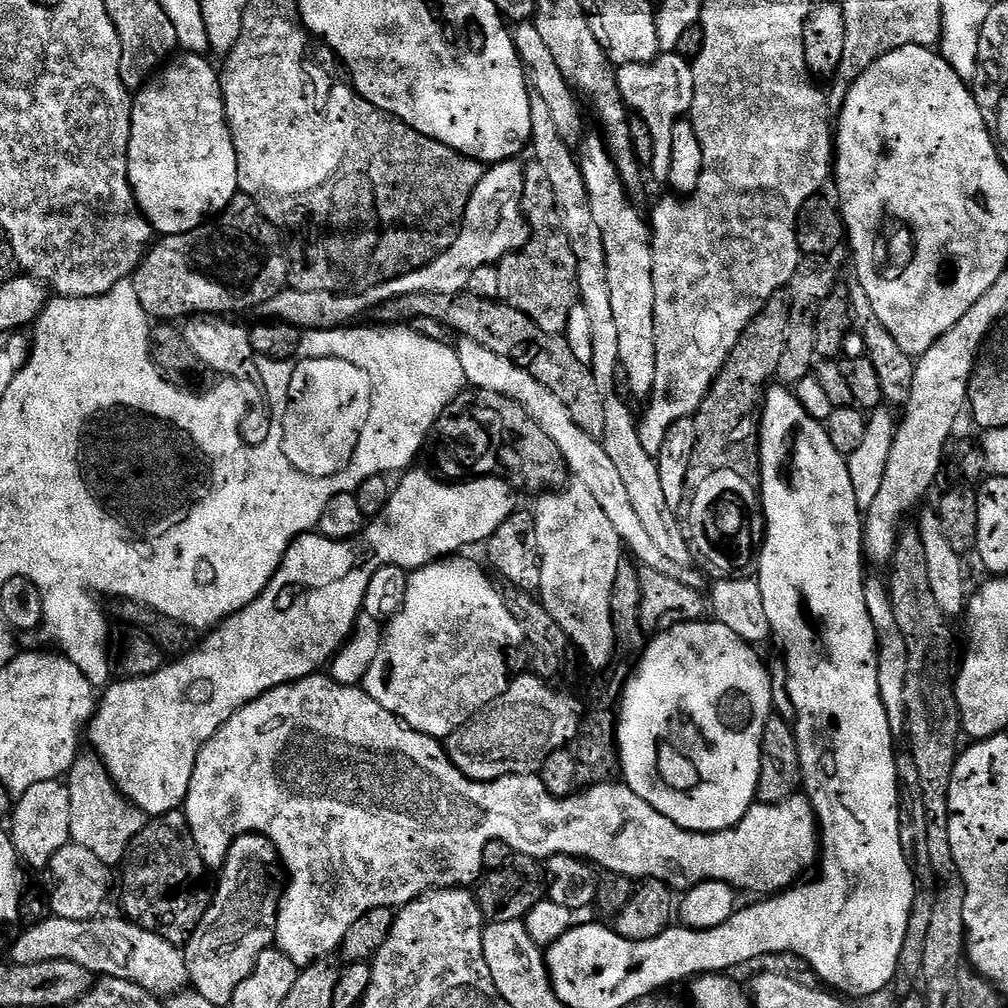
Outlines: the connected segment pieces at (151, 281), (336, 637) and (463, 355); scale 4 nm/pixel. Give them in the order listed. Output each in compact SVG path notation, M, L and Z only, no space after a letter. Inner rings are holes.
M238 194L226 205L224 211L219 213L218 218L213 219L211 223L205 222L201 224L200 227L190 230L189 232L183 232L177 236L165 236L157 239L155 243L149 247L144 259L140 261L138 271L130 280L130 287L136 292L136 300L142 302L142 310L146 310L148 317L155 318L160 322L180 322L185 318L191 318L197 314L232 314L228 312L248 312L251 308L260 310L263 309L266 302L270 302L270 298L274 298L278 293L284 291L288 284L290 256L284 253L284 248L280 242L280 237L282 237L281 231L277 228L275 223L272 222L271 224L271 222L260 213L260 208L256 203L257 201L253 199L253 197Z
M408 470L408 471L405 471L405 472L404 472L404 473L403 473L403 475L401 475L401 476L400 476L400 477L399 477L399 479L397 479L397 480L400 480L400 479L401 479L401 480L400 480L400 481L398 481L398 482L397 482L397 484L394 484L394 487L393 487L393 488L392 488L392 489L391 489L391 491L389 491L389 494L388 494L388 505L387 505L387 506L385 506L385 508L383 508L383 510L382 510L382 511L381 511L381 512L379 512L379 514L378 514L378 515L376 515L376 516L374 516L374 517L371 517L371 520L370 520L370 522L368 522L368 523L366 523L366 518L365 518L365 516L364 516L364 515L363 515L363 514L362 514L362 509L360 509L360 507L359 507L359 506L358 506L358 502L357 502L357 501L356 501L356 498L355 498L355 495L353 495L353 493L351 493L351 492L347 492L347 493L346 493L346 494L338 494L338 498L330 498L330 502L326 502L326 510L322 510L322 518L321 518L321 519L320 519L320 523L319 523L319 525L318 525L318 532L321 532L321 534L322 534L322 535L324 535L324 536L316 536L316 535L317 535L317 534L305 534L305 535L302 535L302 536L297 536L297 537L296 537L296 540L295 540L295 541L294 541L294 542L293 542L293 543L292 543L292 545L291 545L291 546L289 546L289 547L288 547L288 553L287 553L287 554L286 554L286 555L285 555L285 556L284 556L284 557L283 557L283 558L282 558L282 562L281 562L281 563L280 563L280 568L279 568L279 570L278 570L278 571L276 571L276 573L275 573L275 574L273 574L273 576L272 576L272 577L271 577L271 578L270 578L270 582L269 582L269 583L268 583L268 584L267 584L267 586L266 586L266 587L265 587L265 588L264 588L264 589L263 589L263 590L262 590L262 594L261 594L261 595L260 595L260 596L259 596L259 597L258 597L258 598L254 598L254 602L250 602L250 606L246 606L246 607L245 607L245 608L244 608L244 609L242 609L242 611L240 611L240 612L236 612L236 613L234 613L234 615L233 615L233 616L228 616L228 617L227 617L227 618L225 618L225 620L223 620L223 622L222 622L222 623L220 623L220 624L217 624L217 625L216 625L216 627L215 627L215 628L213 628L213 629L211 629L211 631L209 631L209 632L208 632L208 633L207 633L207 635L205 635L205 636L208 636L208 637L206 637L206 638L205 638L205 640L204 640L204 641L202 641L202 642L201 642L201 644L200 644L200 648L199 648L199 644L198 644L198 646L196 646L196 647L193 647L193 648L192 648L192 649L191 649L191 650L189 650L189 651L187 651L187 652L185 652L185 653L184 653L184 655L183 655L183 656L181 656L181 657L179 657L179 658L176 658L176 659L173 659L173 660L172 660L172 661L171 661L171 662L168 662L168 663L165 663L165 665L164 665L164 667L163 667L163 668L160 668L160 669L159 669L159 670L157 670L157 671L156 671L156 672L155 672L155 673L154 673L154 674L150 674L150 675L149 675L149 676L134 676L134 677L131 677L131 678L120 678L120 679L117 679L117 681L118 681L118 682L117 682L117 684L115 684L115 682L112 682L112 683L109 683L109 684L108 684L108 685L107 685L107 687L105 687L105 688L104 688L104 689L103 689L103 692L102 692L102 695L101 695L101 696L100 696L100 697L99 697L99 700L98 700L98 707L97 707L97 709L96 709L96 715L95 715L95 716L93 716L93 717L92 717L92 719L91 719L91 721L90 721L90 723L89 723L89 725L88 725L88 727L87 727L87 729L86 729L86 740L87 740L87 743L88 743L88 740L89 740L89 742L90 742L90 743L92 743L92 748L91 748L91 751L92 751L92 752L93 752L93 753L95 753L95 755L97 755L97 756L99 756L99 757L100 757L100 761L101 761L101 763L103 763L103 764L104 764L104 769L106 769L106 770L107 770L107 772L108 772L108 776L109 776L109 778L110 778L110 779L111 779L111 780L112 780L112 781L113 781L113 782L115 782L115 784L116 784L116 787L117 787L117 788L119 788L119 790L120 790L120 792L121 792L121 794L122 794L122 795L123 795L123 796L124 796L124 797L125 797L125 798L127 798L127 800L130 800L130 801L132 801L132 803L133 803L133 804L135 804L135 805L136 805L136 807L138 807L138 808L140 808L140 809L141 809L141 810L142 810L142 811L144 811L144 812L145 812L145 813L146 813L146 814L147 814L147 815L148 815L148 816L149 816L149 817L152 817L152 818L155 818L155 817L158 817L158 816L165 816L165 814L167 814L167 812L174 812L174 811L177 811L177 809L179 809L179 808L180 808L180 807L181 807L181 805L183 805L183 803L184 803L184 800L185 800L185 798L186 798L186 797L188 797L188 791L189 791L189 790L190 790L190 778L191 778L191 777L192 777L192 775L193 775L193 774L194 774L194 766L195 766L195 765L196 765L196 759L197 759L197 758L198 758L198 754L199 754L199 753L200 753L200 751L201 751L201 750L203 750L203 748L204 748L204 743L205 743L205 742L207 742L207 740L208 740L208 739L210 739L210 737L212 737L212 735L213 735L213 734L215 734L215 733L216 733L216 732L217 732L217 731L218 731L218 729L220 729L220 728L221 728L221 726L223 726L223 725L224 725L224 723L226 723L226 721L228 721L228 720L229 720L229 719L230 719L230 717L231 717L231 716L232 716L232 715L234 715L234 714L235 714L235 712L236 712L236 711L238 711L238 709L240 709L240 708L245 708L245 706L247 706L247 705L248 705L248 704L249 704L249 703L250 703L250 702L254 702L254 701L255 701L255 700L257 700L257 699L258 699L258 697L259 697L259 696L261 696L261 695L262 695L262 694L266 694L266 693L267 693L267 692L269 692L269 691L270 691L270 690L274 690L274 689L275 689L275 688L277 688L277 687L278 687L278 686L282 686L282 685L283 685L283 684L292 684L292 683L293 683L293 682L295 682L295 680L301 680L301 679L302 679L302 678L306 678L306 677L307 677L307 676L310 676L310 675L313 675L313 674L316 674L316 673L319 673L319 672L320 672L320 671L321 671L321 669L323 669L323 668L320 668L320 667L322 667L322 666L323 666L323 664L324 664L324 667L325 667L325 665L327 665L327 664L328 664L328 663L329 663L329 661L331 661L331 659L332 659L332 657L333 657L333 656L335 656L335 655L336 655L336 653L337 653L337 652L339 652L339 651L340 651L340 647L341 647L341 646L343 646L343 644L346 644L346 643L348 643L348 638L349 638L349 636L351 636L351 635L352 635L352 629L353 629L353 628L355 628L355 626L356 626L356 620L357 620L357 619L358 619L358 618L359 618L359 616L361 616L361 614L362 614L362 609L363 609L363 607L364 607L364 595L365 595L365 594L366 594L366 586L370 586L370 578L371 578L371 577L372 577L372 575L374 575L374 574L375 574L375 572L377 572L377 571L378 571L378 570L379 570L379 569L380 569L380 568L381 568L381 567L382 567L382 566L390 566L390 565L391 565L391 564L393 564L393 565L394 565L394 566L398 566L398 567L399 567L399 568L406 568L406 569L409 569L409 570L415 570L415 569L418 569L418 568L424 568L424 567L426 567L426 566L427 566L427 564L431 564L431 563L433 563L433 562L439 562L439 561L441 561L441 560L443 560L443 559L445 559L445 558L448 558L448 557L451 557L451 556L452 556L452 555L453 555L453 554L456 554L456 553L459 553L459 552L456 552L456 551L458 551L458 550L459 550L459 548L468 548L468 547L470 547L470 546L471 546L471 544L480 544L480 545L483 545L483 544L484 544L484 543L485 543L485 542L487 542L487 541L488 541L488 539L489 539L489 538L491 538L491 536L492 536L492 535L493 535L493 534L494 534L494 530L498 530L498 526L502 526L502 522L506 522L506 518L510 518L510 517L511 517L511 516L512 516L512 513L513 513L513 512L515 512L515 511L517 511L517 508L518 508L518 504L516 504L516 496L517 496L517 493L516 493L516 492L515 492L515 491L514 491L514 489L513 489L513 487L512 487L512 485L511 485L511 484L509 484L509 483L508 483L508 481L507 481L507 480L505 480L505 479L503 479L503 478L501 478L501 477L498 477L498 476L481 476L481 477L479 477L479 478L473 478L473 479L471 479L471 480L469 480L469 481L467 481L467 482L445 482L445 481L444 481L444 480L443 480L443 479L440 479L440 478L437 478L437 477L436 477L436 476L435 476L435 475L433 475L433 476L434 476L434 477L432 477L432 476L431 476L431 474L430 474L430 473L428 473L428 472L412 472L412 471L413 471L413 470ZM351 536L356 536L356 537L354 537L354 538L353 538L353 540L352 540L352 548L351 548L351 546L350 546L350 545L348 545L348 544L347 544L347 542L346 542L346 541L344 541L344 540L348 540L348 539L350 539L350 538L351 538Z
M461 339L459 343L455 345L455 349L458 354L458 362L462 362L462 374L465 381L472 388L490 390L494 394L502 394L506 398L518 402L518 406L522 406L522 410L526 410L526 414L530 414L530 418L534 418L534 422L538 422L538 426L542 426L544 433L550 434L550 438L554 438L554 446L558 446L575 483L586 486L586 490L590 490L590 494L594 494L598 506L602 506L606 518L610 518L614 530L618 530L621 545L627 551L629 548L633 552L631 555L643 567L653 568L662 574L681 580L687 588L700 588L702 582L700 582L701 573L699 571L691 572L693 570L691 567L681 567L681 565L670 562L670 558L666 558L666 554L662 554L662 550L658 550L658 546L654 546L654 541L650 539L650 534L646 534L646 529L642 526L638 514L634 514L634 506L630 506L626 482L622 482L610 454L606 454L601 441L590 438L590 434L586 434L586 430L582 430L582 426L578 426L578 422L574 422L574 418L570 418L570 410L566 410L562 398L558 398L558 394L546 390L546 386L542 386L542 382L538 382L538 378L529 374L517 361L498 358L498 354L494 354L494 350L486 350L486 346L478 346L478 342L473 340Z

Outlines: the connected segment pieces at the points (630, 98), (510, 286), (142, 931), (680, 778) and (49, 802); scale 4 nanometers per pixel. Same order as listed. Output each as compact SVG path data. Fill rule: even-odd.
M661 54L651 64L621 64L617 67L618 90L624 103L639 119L650 126L654 140L654 160L650 172L667 181L670 174L670 150L672 149L672 131L676 121L687 117L694 102L694 74L692 65L681 56Z
M535 162L524 169L524 185L522 186L522 210L528 221L530 235L526 246L518 252L504 256L498 265L498 300L501 304L514 306L514 310L522 310L526 318L530 318L546 334L559 336L566 330L566 322L570 318L570 310L578 302L578 266L574 258L574 250L568 241L566 230L560 224L560 215L554 202L554 190L546 169Z
M109 914L101 915L94 920L86 922L70 922L70 918L58 918L49 915L45 918L37 919L32 925L21 934L16 940L16 945L12 948L11 963L22 966L34 966L34 962L78 962L87 972L95 974L97 977L113 976L122 978L126 982L134 982L161 998L167 998L175 993L183 992L189 987L188 971L184 961L183 951L177 945L166 942L158 934L154 934L145 928L139 928L127 918L115 920Z
M697 622L694 624L676 624L672 628L657 631L647 641L643 656L635 665L630 679L624 687L622 699L618 705L618 723L616 724L616 743L618 745L618 768L623 783L627 784L642 802L654 806L658 814L670 818L678 826L691 832L717 832L734 827L748 813L756 800L756 788L760 784L760 747L766 722L773 715L772 680L768 677L768 668L760 661L753 645L748 644L730 626L715 622Z
M63 779L38 782L38 786L30 786L30 790L19 793L10 812L11 820L12 845L15 846L21 861L29 869L30 867L47 869L51 865L54 854L58 854L58 850L62 850L62 846L66 846L72 839L70 790L67 783Z

